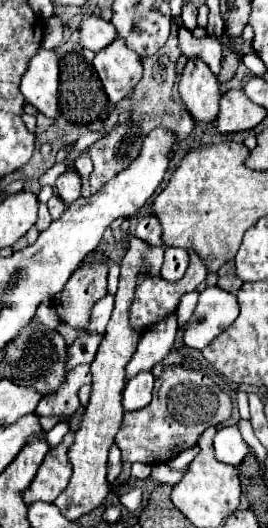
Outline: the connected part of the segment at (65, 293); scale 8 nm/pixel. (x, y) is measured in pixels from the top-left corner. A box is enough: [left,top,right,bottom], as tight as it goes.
[54,264,108,328]

